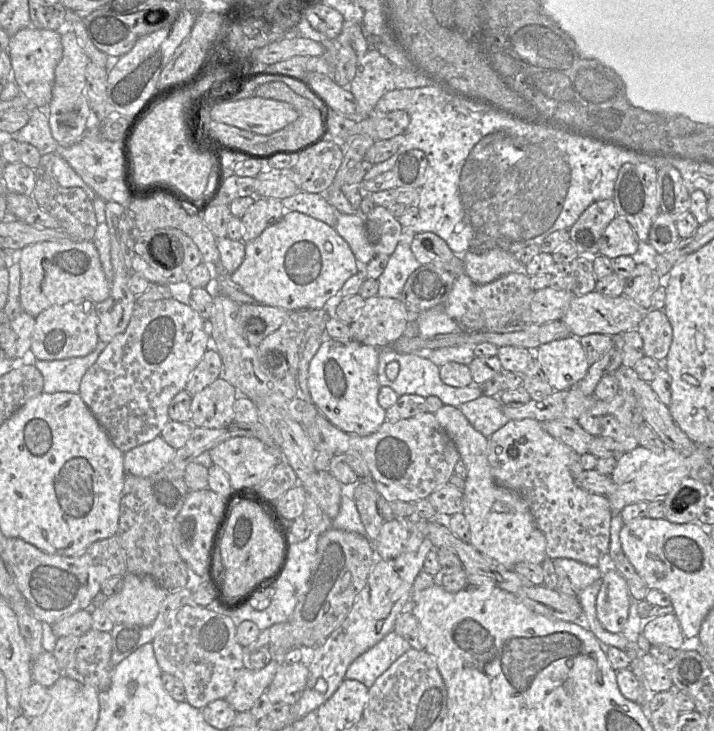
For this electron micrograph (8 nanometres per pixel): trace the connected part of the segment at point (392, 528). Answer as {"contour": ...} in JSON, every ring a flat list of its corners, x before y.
{"contour":[[395,518,382,525,374,543,375,552,382,560,395,559,403,552,411,533,405,520,408,519]]}

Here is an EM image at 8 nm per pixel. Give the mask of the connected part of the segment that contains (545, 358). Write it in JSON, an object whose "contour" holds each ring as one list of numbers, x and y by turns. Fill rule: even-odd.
{"contour":[[571,335,543,344,533,354,555,391,576,387,590,366,580,340]]}

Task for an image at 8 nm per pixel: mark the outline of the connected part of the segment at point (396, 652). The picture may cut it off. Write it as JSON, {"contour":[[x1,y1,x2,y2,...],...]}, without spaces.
{"contour":[[391,631,350,664,345,678,357,680,370,688,399,657,411,648,404,638]]}

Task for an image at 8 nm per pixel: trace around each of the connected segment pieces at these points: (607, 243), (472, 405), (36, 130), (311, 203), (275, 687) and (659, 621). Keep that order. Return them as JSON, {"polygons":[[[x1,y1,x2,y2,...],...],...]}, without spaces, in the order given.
{"polygons":[[[617,215,599,240,599,254,611,260,619,256,632,256,638,246,639,239,629,222]],[[481,395,475,400,463,403,459,409,473,428,488,438,509,421,502,407,498,397]],[[31,108,25,110,29,111,29,121,22,129,17,131,15,134,12,134,13,138,18,142,27,142,33,145,40,151,41,155,55,153,58,148,58,143,51,134,46,110,40,108]],[[298,191,281,200,286,212,297,211,320,220,331,227,337,223,338,211,320,193]],[[284,663,276,672,266,693,273,704,295,704,301,697,309,675,306,664]],[[675,613,651,619,644,627,643,634,651,645,680,649,685,641,680,622]]]}

